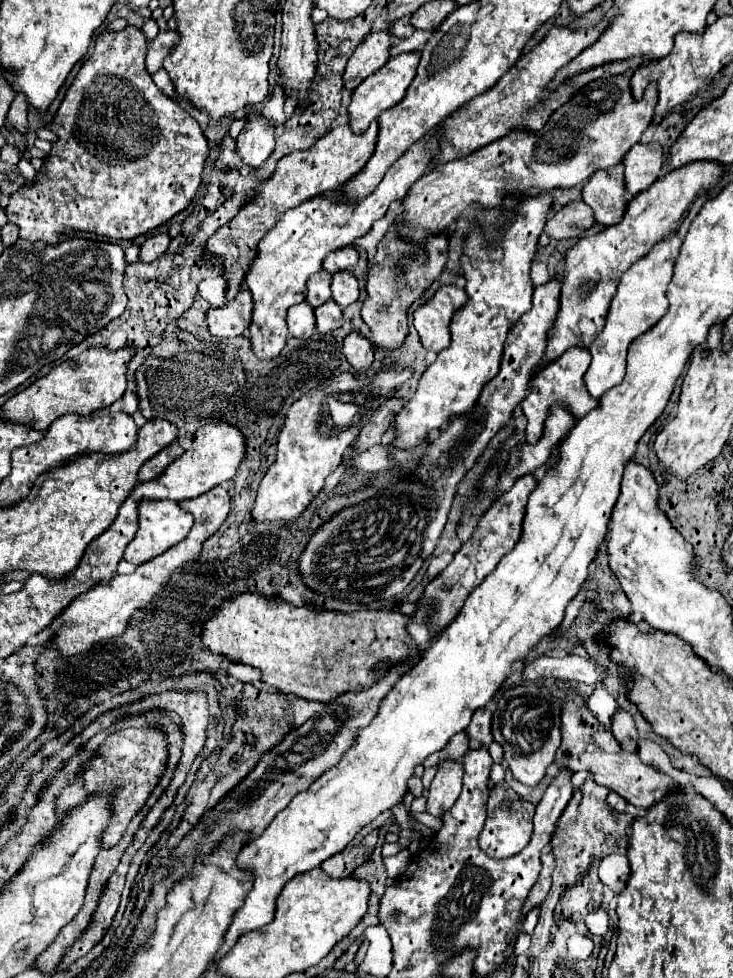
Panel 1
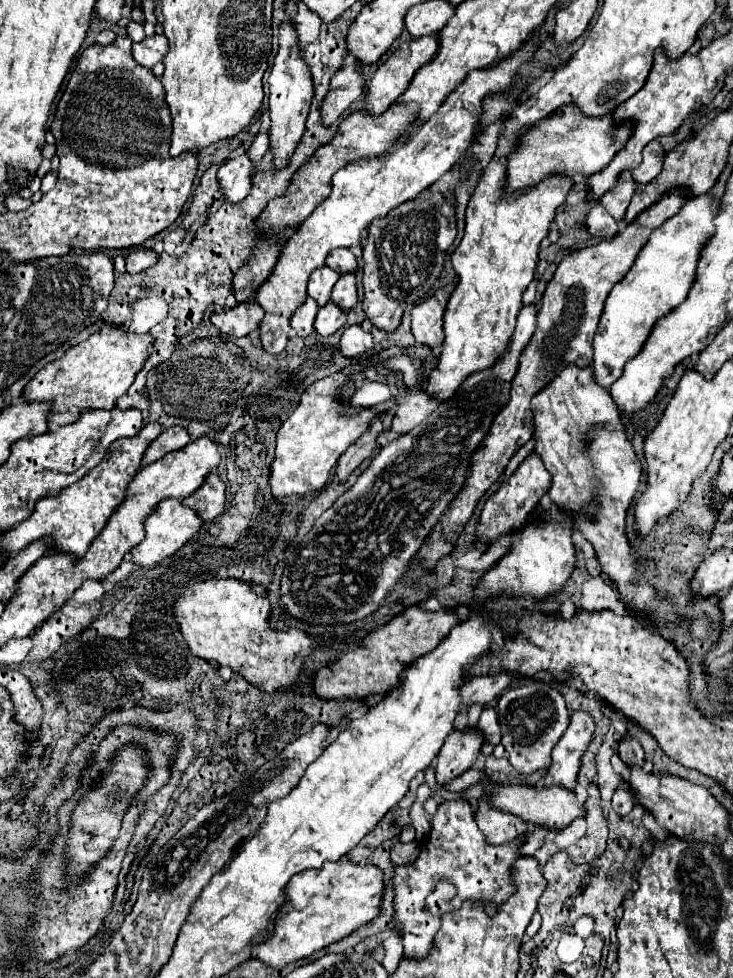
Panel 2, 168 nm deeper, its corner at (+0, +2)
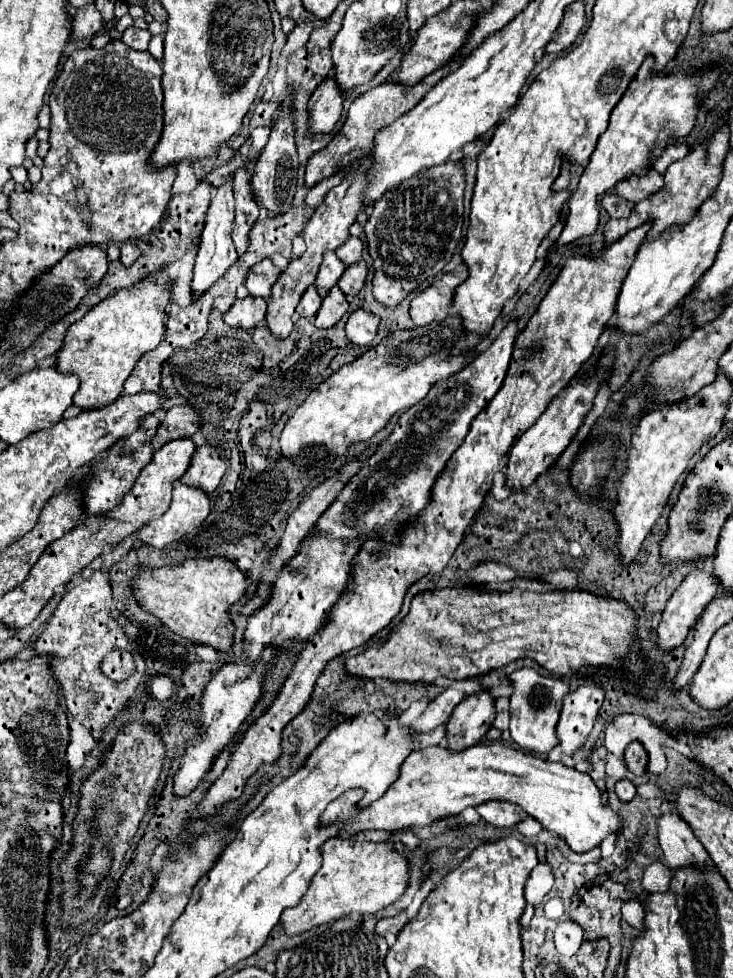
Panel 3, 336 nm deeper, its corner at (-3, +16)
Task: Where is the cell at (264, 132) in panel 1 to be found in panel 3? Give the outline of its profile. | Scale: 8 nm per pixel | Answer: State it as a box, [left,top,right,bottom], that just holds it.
[190,182,238,300]

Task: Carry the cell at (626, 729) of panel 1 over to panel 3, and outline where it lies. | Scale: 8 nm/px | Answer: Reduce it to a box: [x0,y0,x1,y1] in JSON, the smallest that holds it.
[624,742,648,776]

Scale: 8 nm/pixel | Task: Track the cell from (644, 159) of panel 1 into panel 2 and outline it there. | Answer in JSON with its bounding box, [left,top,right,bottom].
[633,140,663,184]

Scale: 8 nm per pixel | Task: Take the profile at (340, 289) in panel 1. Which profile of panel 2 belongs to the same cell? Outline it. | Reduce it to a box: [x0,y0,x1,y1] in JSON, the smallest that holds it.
[331,274,357,310]

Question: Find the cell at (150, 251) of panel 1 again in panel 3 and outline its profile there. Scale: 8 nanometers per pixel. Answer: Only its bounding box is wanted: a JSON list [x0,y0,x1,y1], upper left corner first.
[120,242,142,266]

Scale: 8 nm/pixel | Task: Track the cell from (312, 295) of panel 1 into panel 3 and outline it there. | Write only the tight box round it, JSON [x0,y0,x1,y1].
[316,252,346,298]

